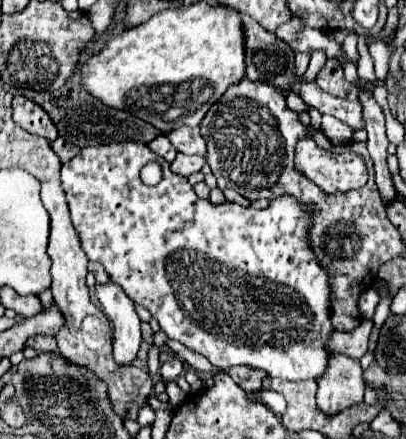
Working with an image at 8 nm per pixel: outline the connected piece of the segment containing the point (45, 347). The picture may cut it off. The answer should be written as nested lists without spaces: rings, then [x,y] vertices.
[[[34,336],[34,338],[28,338],[26,346],[32,346],[36,352],[54,352],[56,338],[54,336]]]

